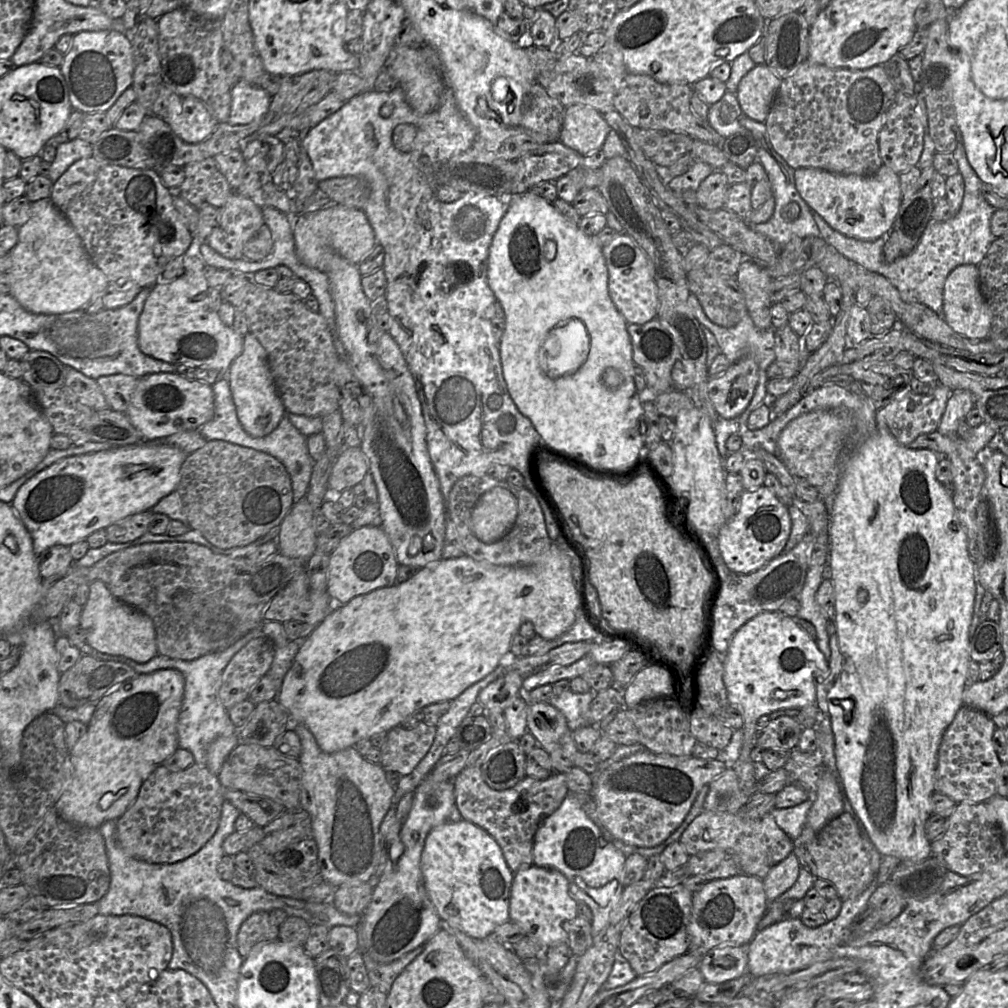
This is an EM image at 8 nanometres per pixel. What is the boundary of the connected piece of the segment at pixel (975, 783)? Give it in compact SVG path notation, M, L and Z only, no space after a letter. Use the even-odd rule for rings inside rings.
M964 705L958 710L938 748L935 792L947 795L957 804L986 802L996 795L996 776L1001 761L993 746L995 730L989 715Z

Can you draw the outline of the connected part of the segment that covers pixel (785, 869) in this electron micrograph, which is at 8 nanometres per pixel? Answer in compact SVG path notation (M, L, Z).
M793 852L771 868L763 879L765 894L769 902L775 901L795 884L800 868L798 858Z

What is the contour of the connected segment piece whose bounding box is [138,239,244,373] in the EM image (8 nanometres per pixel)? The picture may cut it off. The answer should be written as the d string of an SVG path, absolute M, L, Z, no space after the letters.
M193 239L183 254L182 275L174 280L168 280L159 275L157 283L151 287L138 320L138 346L144 354L174 365L185 364L195 368L204 366L220 373L227 373L234 359L241 353L244 339L233 327L226 326L222 322L218 311L212 306L210 286L204 274L206 264L200 253L201 244Z

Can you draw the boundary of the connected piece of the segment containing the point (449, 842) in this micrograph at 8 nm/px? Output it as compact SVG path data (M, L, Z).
M461 819L457 823L447 821L435 827L427 836L422 850L421 870L426 891L440 919L466 935L483 939L510 920L509 899L514 873L509 869L497 841L479 826Z

